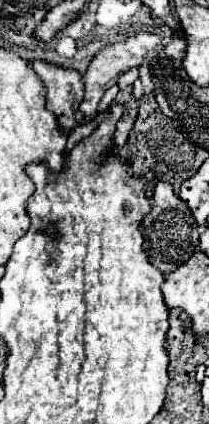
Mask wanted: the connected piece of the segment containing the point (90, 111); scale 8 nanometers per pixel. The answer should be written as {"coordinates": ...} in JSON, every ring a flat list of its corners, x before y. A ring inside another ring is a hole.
{"coordinates":[[139,32,139,34,135,34,135,36,127,38,127,40,121,40,121,42,117,42,117,44,111,44,111,46,107,46,107,48,103,48,103,50,93,58,93,62,89,64,87,74,83,76,83,80,85,80,85,100,83,100,81,106,79,106,81,112,83,112,87,118,93,118,93,116,97,114,97,106,99,106,99,102,101,102,105,90,111,88,113,84,117,84,119,78,121,78,127,70,139,68,139,66,143,64,143,60,147,58,147,54,149,54,151,50,155,50,159,44,161,44,161,38,159,38,159,36,155,36,155,34,151,34,151,32]]}

